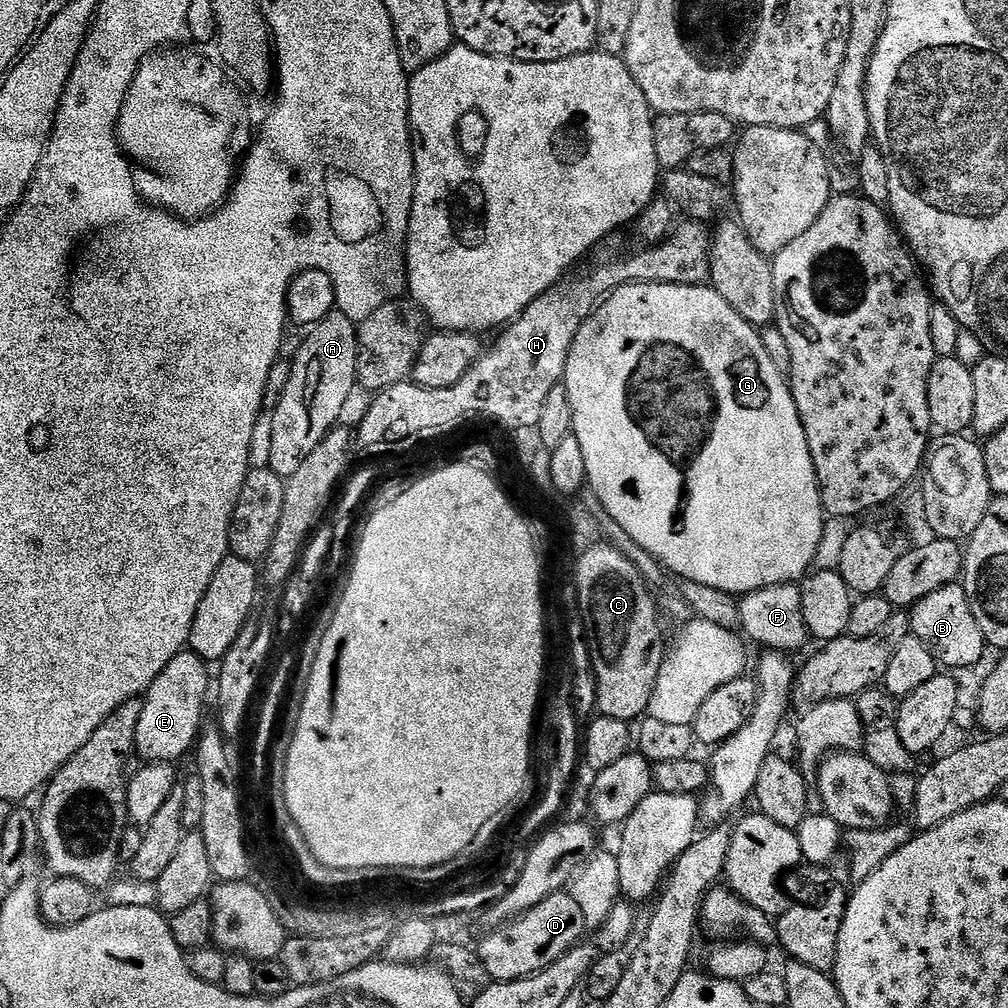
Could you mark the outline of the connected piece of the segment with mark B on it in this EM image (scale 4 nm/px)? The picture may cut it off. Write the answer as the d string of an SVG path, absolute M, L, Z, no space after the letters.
M955 582L944 584L940 589L934 590L933 593L926 594L916 604L910 608L910 632L911 635L918 638L918 642L922 642L922 646L926 646L926 650L930 650L930 654L934 657L937 665L948 668L968 668L964 670L972 670L976 663L984 656L984 648L986 649L986 641L982 630L978 630L978 622L974 622L974 614L970 614L970 602L964 593L963 583Z

